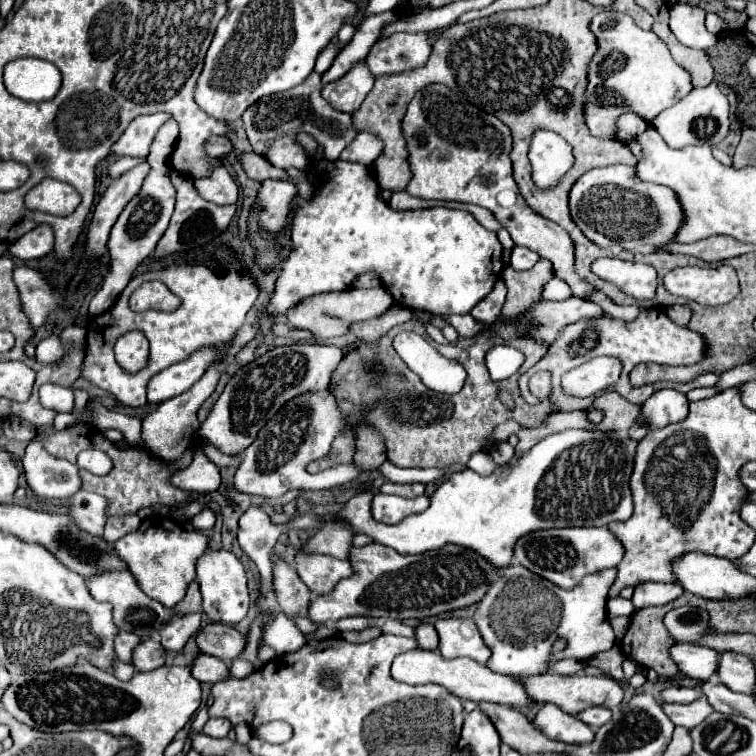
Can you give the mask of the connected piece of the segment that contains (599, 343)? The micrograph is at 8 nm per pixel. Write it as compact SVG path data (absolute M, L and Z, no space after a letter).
M642 309L638 319L632 323L626 323L622 319L614 319L612 315L602 315L600 319L584 319L580 323L572 323L568 327L564 327L564 331L560 331L558 339L548 347L548 353L532 367L532 371L526 371L520 379L518 379L518 387L520 387L520 395L524 397L526 403L536 405L538 399L534 395L528 393L528 379L538 371L538 369L546 369L552 373L552 393L550 393L550 403L558 409L558 411L584 411L588 407L592 407L594 397L566 397L560 389L560 377L570 371L572 367L596 357L596 355L610 355L610 357L618 357L624 365L620 381L610 389L610 391L618 391L622 397L626 397L632 403L642 405L652 393L656 393L658 389L664 387L672 387L680 393L688 393L690 389L696 387L714 387L718 377L716 375L708 375L708 377L698 377L686 385L680 383L654 383L654 385L646 385L646 387L632 387L628 381L628 373L638 365L638 363L660 363L660 365L694 365L702 359L704 355L704 339L690 331L688 327L680 327L676 325L664 313L664 311L656 311L656 309Z

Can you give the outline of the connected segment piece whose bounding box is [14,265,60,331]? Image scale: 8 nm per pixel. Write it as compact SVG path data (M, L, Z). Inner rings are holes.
M26 265L14 267L14 283L18 287L20 299L22 299L22 309L28 313L30 325L36 331L48 313L60 305L54 289L42 279L42 275Z

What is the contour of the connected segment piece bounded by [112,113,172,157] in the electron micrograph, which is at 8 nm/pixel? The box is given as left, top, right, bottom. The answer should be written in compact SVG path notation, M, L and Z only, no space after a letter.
M154 113L154 115L142 115L136 117L128 129L124 131L124 135L114 143L112 153L114 155L132 155L132 157L142 157L148 155L148 149L156 137L156 131L168 121L172 119L170 115L164 113Z

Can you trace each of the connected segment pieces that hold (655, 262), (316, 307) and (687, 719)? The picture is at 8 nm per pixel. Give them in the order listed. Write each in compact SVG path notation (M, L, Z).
M666 251L648 253L648 255L636 255L636 257L632 257L632 259L636 259L636 261L644 261L644 263L648 263L648 265L652 265L652 267L658 271L658 277L660 277L660 279L662 279L668 271L692 263L690 257L684 257L684 255L672 255L672 253L666 253Z
M370 273L360 275L354 283L356 289L348 289L348 291L340 291L340 293L320 293L320 295L312 295L306 301L298 303L294 309L288 311L288 321L298 329L312 331L318 339L330 339L330 337L344 335L348 331L350 323L376 317L394 305L394 299L390 299L388 291L378 285L380 285L380 281L376 275L370 275Z
M704 695L698 701L690 703L690 705L674 705L674 703L670 705L670 703L664 703L664 701L660 701L660 705L662 705L662 711L670 717L670 721L674 725L686 727L686 729L700 725L714 711L708 705L708 701L704 699Z

